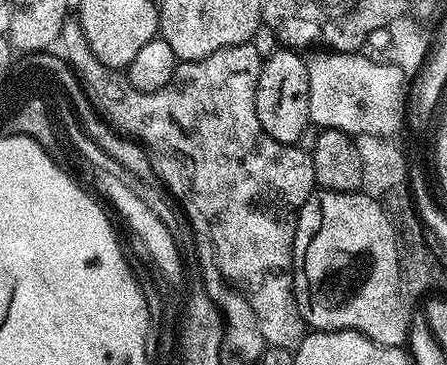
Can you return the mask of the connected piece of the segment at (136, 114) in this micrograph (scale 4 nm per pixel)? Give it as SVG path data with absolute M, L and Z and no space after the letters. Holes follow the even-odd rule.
M69 17L65 19L58 37L54 37L50 52L54 57L61 58L62 61L67 63L70 70L77 76L79 83L84 88L85 97L92 102L92 107L100 118L107 121L115 131L127 135L129 139L136 140L144 148L144 152L150 157L150 165L154 169L157 180L161 184L164 182L168 186L168 191L174 198L180 199L182 205L180 207L195 230L201 236L204 234L212 242L212 251L216 254L214 264L220 271L220 274L224 276L225 282L236 288L240 295L250 303L250 307L254 309L254 314L258 319L258 326L262 331L262 337L267 346L281 347L282 349L294 349L297 347L305 337L306 324L296 304L296 290L294 289L294 277L292 276L292 246L294 245L296 226L298 225L298 217L300 216L302 205L306 205L308 198L317 190L316 174L314 173L311 154L304 152L297 145L274 141L274 137L270 137L270 133L266 133L262 129L262 121L258 121L256 90L258 89L262 56L258 53L258 49L254 44L251 41L239 43L226 49L218 49L214 53L207 55L204 59L190 59L177 62L174 77L170 77L167 85L157 91L136 91L134 85L130 85L127 74L123 70L102 65L102 61L98 61L98 57L94 57L94 53L82 33L79 18ZM102 95L120 95L120 111L112 111L110 99L106 99L108 103L102 103Z

